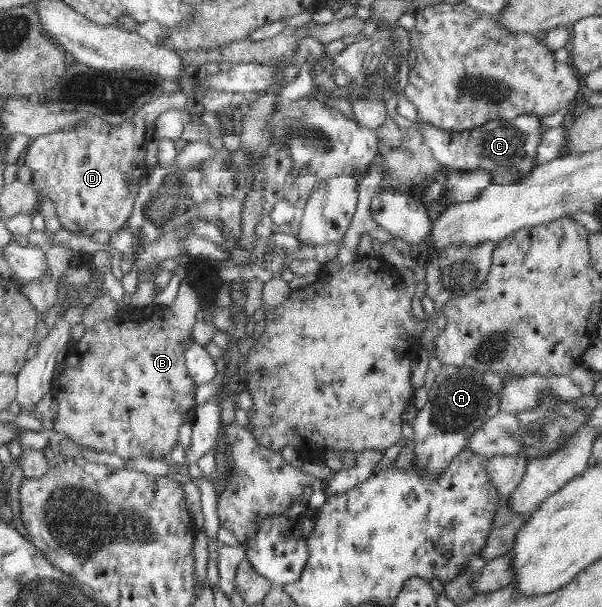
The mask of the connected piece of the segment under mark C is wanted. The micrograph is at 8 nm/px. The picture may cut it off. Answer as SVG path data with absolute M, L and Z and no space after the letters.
M519 117L515 118L514 121L510 122L489 122L485 126L481 126L481 128L471 130L466 133L447 133L443 132L442 130L437 130L433 128L431 125L427 125L423 123L423 126L420 127L420 133L422 136L422 142L431 148L431 152L433 152L433 156L438 162L442 165L442 168L447 168L448 170L455 170L455 171L465 171L465 170L475 170L475 168L483 167L486 170L489 170L494 174L494 178L496 178L495 184L515 184L521 182L522 178L525 178L525 175L529 174L533 167L535 167L534 160L534 148L536 147L536 142L538 141L539 135L544 131L543 127L541 127L541 123L536 117Z

